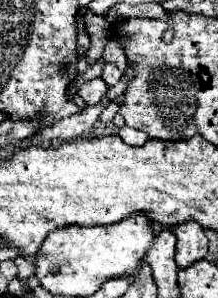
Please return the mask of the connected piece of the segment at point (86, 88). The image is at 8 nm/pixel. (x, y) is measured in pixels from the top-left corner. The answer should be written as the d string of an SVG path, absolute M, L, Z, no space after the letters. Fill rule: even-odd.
M101 78L89 80L89 82L85 82L79 88L79 96L85 100L85 104L97 104L97 102L101 102L101 98L105 96L105 92L107 92L107 84Z

